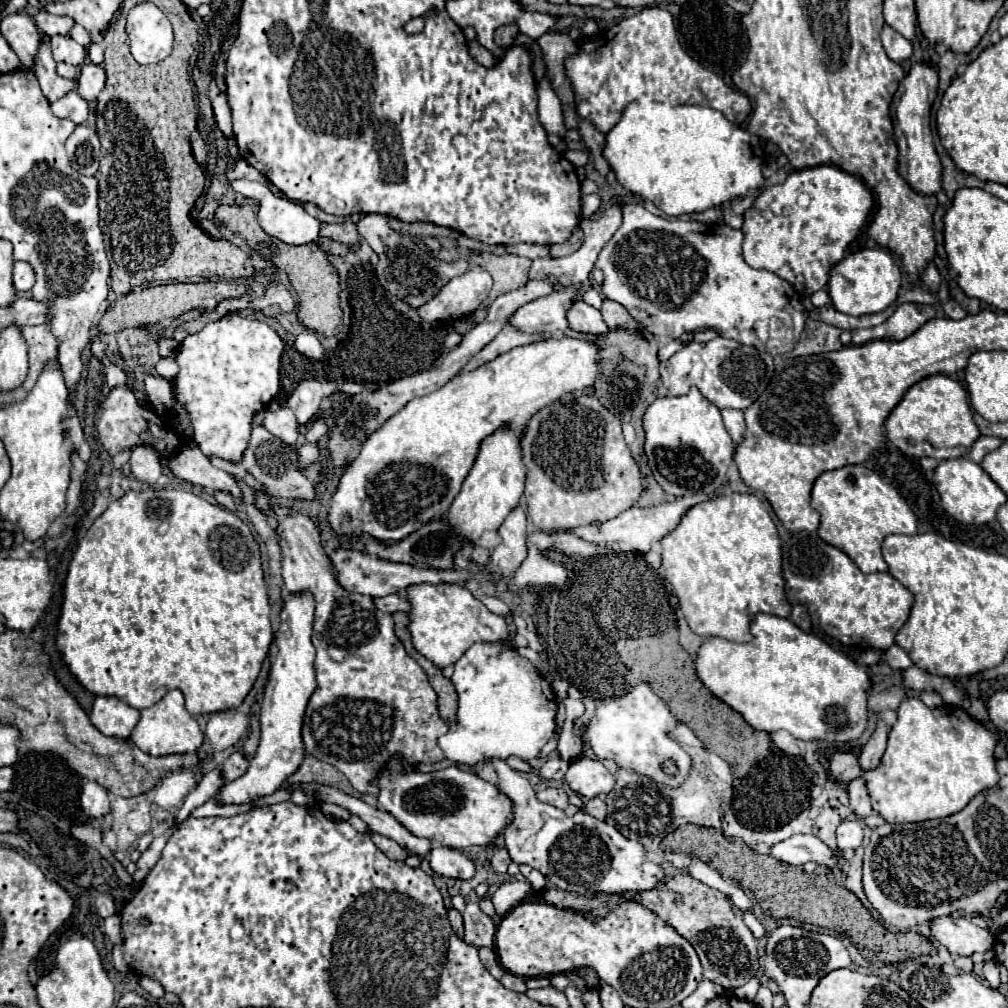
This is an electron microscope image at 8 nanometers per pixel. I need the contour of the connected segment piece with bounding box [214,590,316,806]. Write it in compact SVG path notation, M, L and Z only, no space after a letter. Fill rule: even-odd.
M302 590L302 592L292 592L286 594L282 598L282 610L280 610L280 626L276 632L276 658L272 662L270 674L268 674L268 682L264 686L264 698L262 698L262 706L260 706L260 728L262 728L262 738L260 738L260 746L254 754L254 758L250 760L250 766L246 770L244 776L226 782L220 792L216 794L216 804L224 806L224 804L250 804L258 798L270 796L274 794L292 774L298 772L298 768L304 762L304 742L300 738L302 734L302 722L304 722L304 712L308 706L308 700L316 688L316 678L314 678L314 658L316 658L316 650L312 646L312 622L314 622L314 598L312 592Z

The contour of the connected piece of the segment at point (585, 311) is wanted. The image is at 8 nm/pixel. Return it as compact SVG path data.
M582 300L574 302L572 308L568 310L568 322L570 322L570 328L576 332L596 334L596 336L608 334L608 326L602 320L602 314Z

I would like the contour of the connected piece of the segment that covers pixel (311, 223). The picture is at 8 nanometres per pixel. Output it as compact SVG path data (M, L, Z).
M236 180L232 182L232 188L234 192L242 194L244 198L250 198L258 204L258 222L262 226L262 230L268 234L268 236L274 236L286 244L308 244L308 242L314 242L318 240L318 230L320 230L320 222L312 216L306 214L306 210L298 204L298 202L292 202L288 198L278 198L274 196L266 184L260 184L260 182L250 182L250 180Z

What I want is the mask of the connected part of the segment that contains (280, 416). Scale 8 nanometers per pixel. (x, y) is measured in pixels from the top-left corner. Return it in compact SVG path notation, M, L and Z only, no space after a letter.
M290 408L266 410L262 424L266 430L270 430L274 436L278 436L286 444L294 444L298 438L298 422Z

